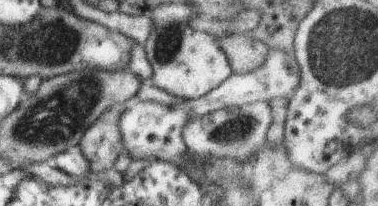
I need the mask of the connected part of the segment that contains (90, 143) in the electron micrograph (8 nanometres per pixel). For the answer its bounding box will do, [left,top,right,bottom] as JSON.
[78,105,126,174]

